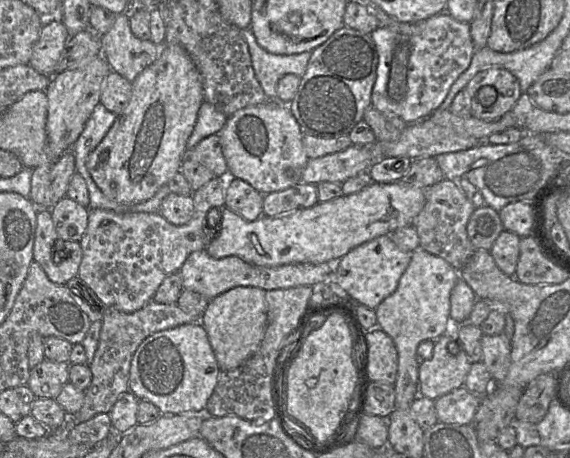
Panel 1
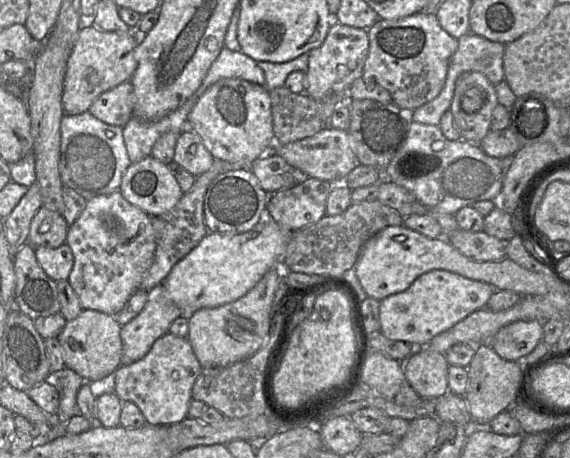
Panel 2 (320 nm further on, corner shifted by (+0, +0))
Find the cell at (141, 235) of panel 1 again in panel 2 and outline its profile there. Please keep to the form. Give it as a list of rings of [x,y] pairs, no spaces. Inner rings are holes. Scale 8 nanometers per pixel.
[[[119,190],[89,200],[78,219],[69,226],[66,244],[72,250],[74,263],[68,282],[77,294],[83,310],[97,310],[115,316],[128,298],[139,289],[151,266],[156,251],[156,236],[152,216],[130,204]]]

